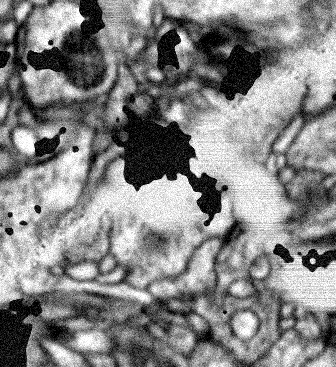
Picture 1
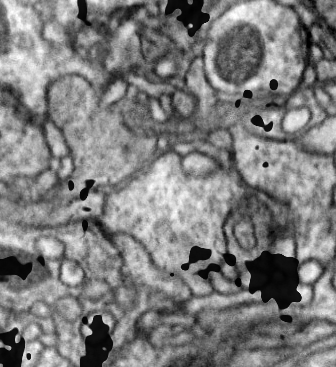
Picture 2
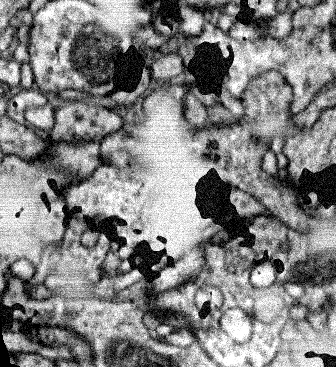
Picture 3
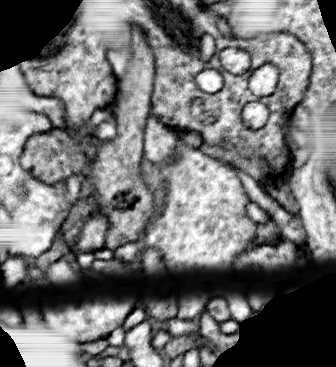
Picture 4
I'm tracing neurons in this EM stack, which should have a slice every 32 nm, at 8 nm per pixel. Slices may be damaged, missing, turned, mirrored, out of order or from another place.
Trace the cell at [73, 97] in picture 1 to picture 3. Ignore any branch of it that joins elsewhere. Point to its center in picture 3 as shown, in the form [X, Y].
[73, 45]

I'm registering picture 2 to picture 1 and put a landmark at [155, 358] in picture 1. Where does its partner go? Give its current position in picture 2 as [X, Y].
[187, 365]

